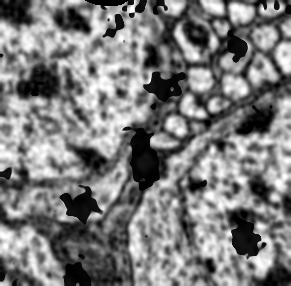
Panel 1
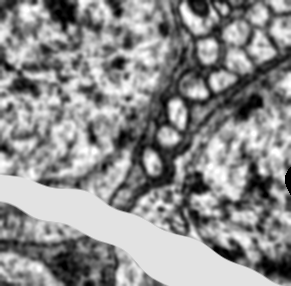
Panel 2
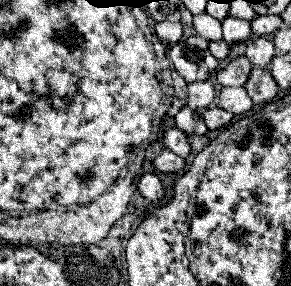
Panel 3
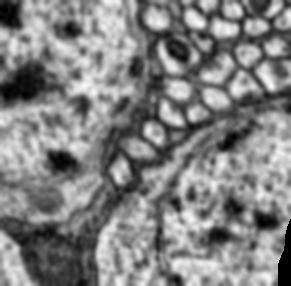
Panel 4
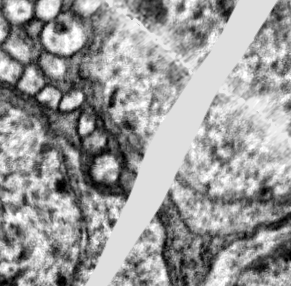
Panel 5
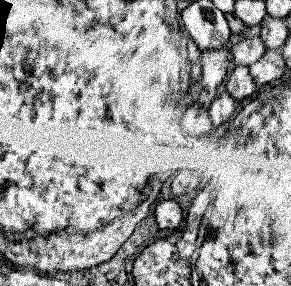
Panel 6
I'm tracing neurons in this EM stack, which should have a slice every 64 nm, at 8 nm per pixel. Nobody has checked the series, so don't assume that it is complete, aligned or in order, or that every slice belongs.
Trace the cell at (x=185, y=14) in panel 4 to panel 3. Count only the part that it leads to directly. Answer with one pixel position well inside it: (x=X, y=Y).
(x=212, y=30)

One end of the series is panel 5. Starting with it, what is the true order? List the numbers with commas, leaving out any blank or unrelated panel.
5, 6, 2, 3, 1, 4

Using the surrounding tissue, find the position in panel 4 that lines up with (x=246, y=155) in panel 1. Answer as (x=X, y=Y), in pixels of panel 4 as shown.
(x=225, y=171)

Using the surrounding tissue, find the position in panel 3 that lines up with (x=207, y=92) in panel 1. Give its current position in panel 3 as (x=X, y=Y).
(x=203, y=103)

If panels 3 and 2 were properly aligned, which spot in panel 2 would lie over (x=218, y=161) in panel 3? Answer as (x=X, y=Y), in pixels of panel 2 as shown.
(x=217, y=131)

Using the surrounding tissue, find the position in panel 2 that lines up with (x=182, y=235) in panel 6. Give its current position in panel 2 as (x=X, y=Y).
(x=173, y=188)

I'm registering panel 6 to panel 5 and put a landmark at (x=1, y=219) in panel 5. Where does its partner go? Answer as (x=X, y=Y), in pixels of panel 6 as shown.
(x=275, y=269)

